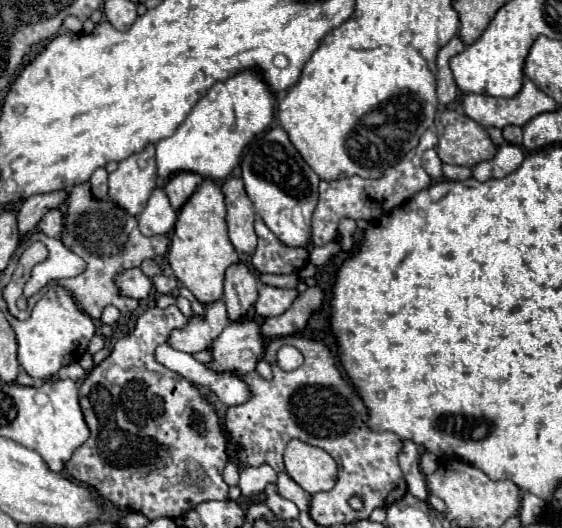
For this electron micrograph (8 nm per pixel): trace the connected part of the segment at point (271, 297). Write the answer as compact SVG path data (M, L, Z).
M258 284L258 300L254 304L256 314L262 318L272 318L272 316L280 316L282 312L286 312L290 308L290 304L294 302L294 298L298 296L298 290L292 288L274 288L274 286L266 286L266 284Z

